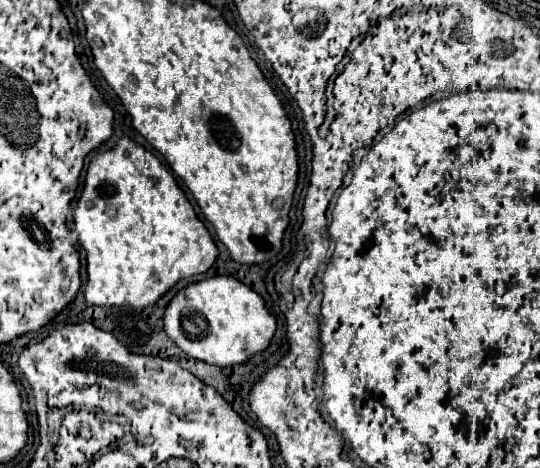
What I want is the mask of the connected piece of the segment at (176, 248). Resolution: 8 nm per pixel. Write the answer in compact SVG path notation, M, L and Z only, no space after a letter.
M121 137L111 149L91 157L81 197L73 209L73 231L87 261L85 299L101 307L131 305L141 309L153 305L179 279L205 273L217 259L217 247L207 227L195 215L175 177L151 151L129 137Z

